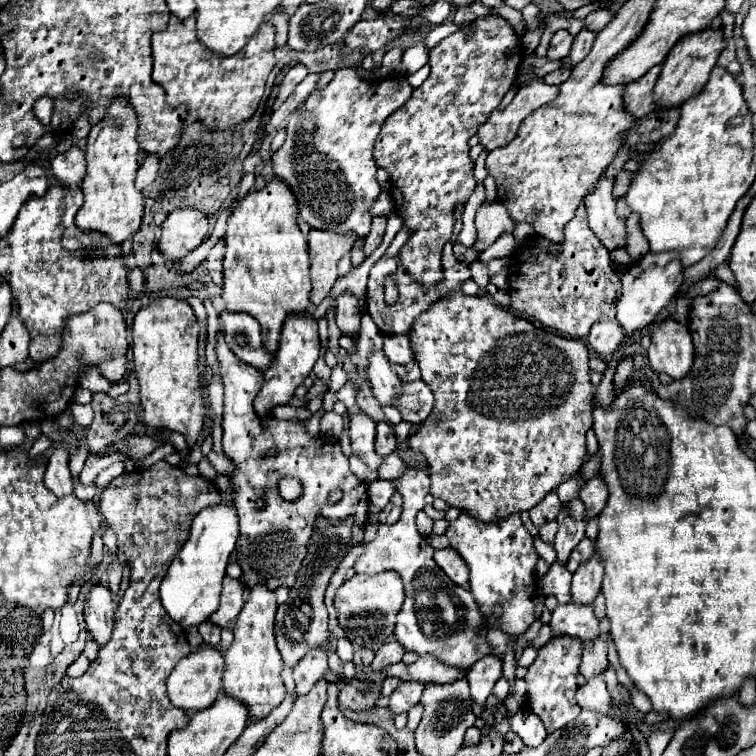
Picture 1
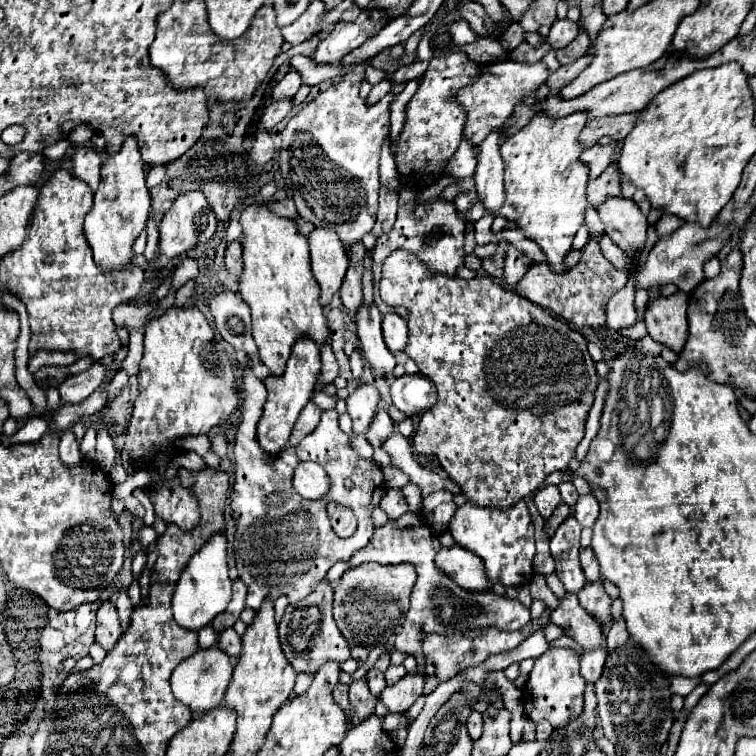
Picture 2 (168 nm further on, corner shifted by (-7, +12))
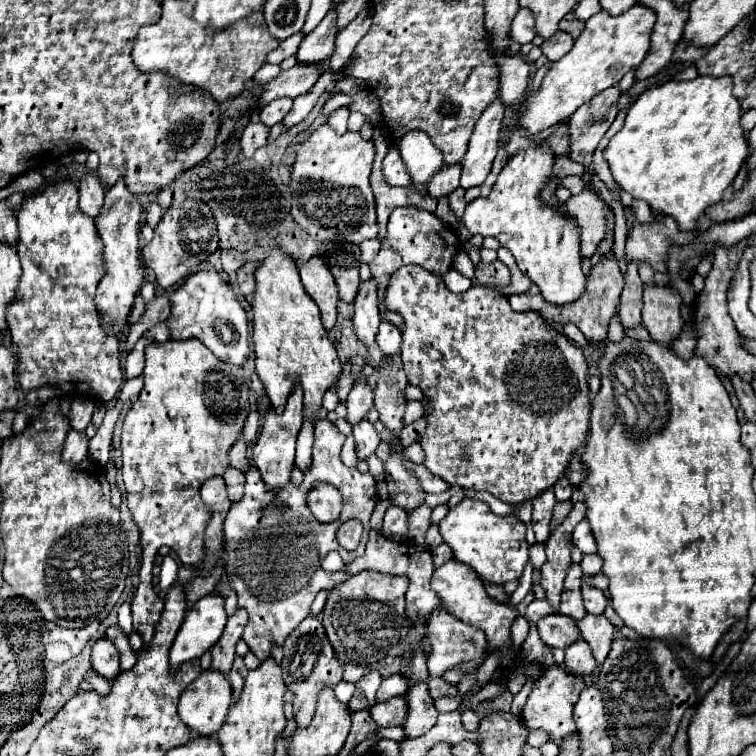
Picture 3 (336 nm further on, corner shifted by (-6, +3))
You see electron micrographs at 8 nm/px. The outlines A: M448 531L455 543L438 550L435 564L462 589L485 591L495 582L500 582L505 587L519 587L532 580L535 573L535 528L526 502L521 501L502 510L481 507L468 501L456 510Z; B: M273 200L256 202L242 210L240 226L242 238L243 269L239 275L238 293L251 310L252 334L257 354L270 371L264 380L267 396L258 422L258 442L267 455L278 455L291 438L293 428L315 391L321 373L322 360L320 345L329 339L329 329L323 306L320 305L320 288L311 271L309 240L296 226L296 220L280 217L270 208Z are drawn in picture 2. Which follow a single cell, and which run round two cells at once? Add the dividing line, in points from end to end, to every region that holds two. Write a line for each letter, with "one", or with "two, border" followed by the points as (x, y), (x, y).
A: two, border (455, 543), (469, 549), (482, 561), (485, 576), (491, 583)
B: two, border (319, 346), (307, 334), (301, 336), (291, 346), (282, 372), (270, 375)

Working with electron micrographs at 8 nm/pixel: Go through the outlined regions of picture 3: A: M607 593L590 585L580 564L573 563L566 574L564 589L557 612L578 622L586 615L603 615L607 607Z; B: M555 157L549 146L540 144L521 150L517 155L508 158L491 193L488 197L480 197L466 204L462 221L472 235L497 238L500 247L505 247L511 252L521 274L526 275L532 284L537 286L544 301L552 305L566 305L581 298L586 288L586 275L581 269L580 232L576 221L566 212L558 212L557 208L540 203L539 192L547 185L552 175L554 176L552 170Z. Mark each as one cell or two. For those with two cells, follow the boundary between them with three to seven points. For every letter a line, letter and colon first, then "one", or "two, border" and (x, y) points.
A: two, border (584, 576), (581, 579), (580, 593), (587, 614)
B: one

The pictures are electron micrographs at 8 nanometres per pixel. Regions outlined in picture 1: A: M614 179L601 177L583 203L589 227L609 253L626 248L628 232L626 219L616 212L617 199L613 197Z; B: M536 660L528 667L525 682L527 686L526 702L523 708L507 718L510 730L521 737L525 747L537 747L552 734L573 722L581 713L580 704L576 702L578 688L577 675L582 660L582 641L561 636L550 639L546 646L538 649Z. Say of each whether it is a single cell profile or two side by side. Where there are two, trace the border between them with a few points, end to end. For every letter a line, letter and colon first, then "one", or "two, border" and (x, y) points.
A: one
B: two, border (523, 708), (532, 711), (539, 718), (547, 735)

